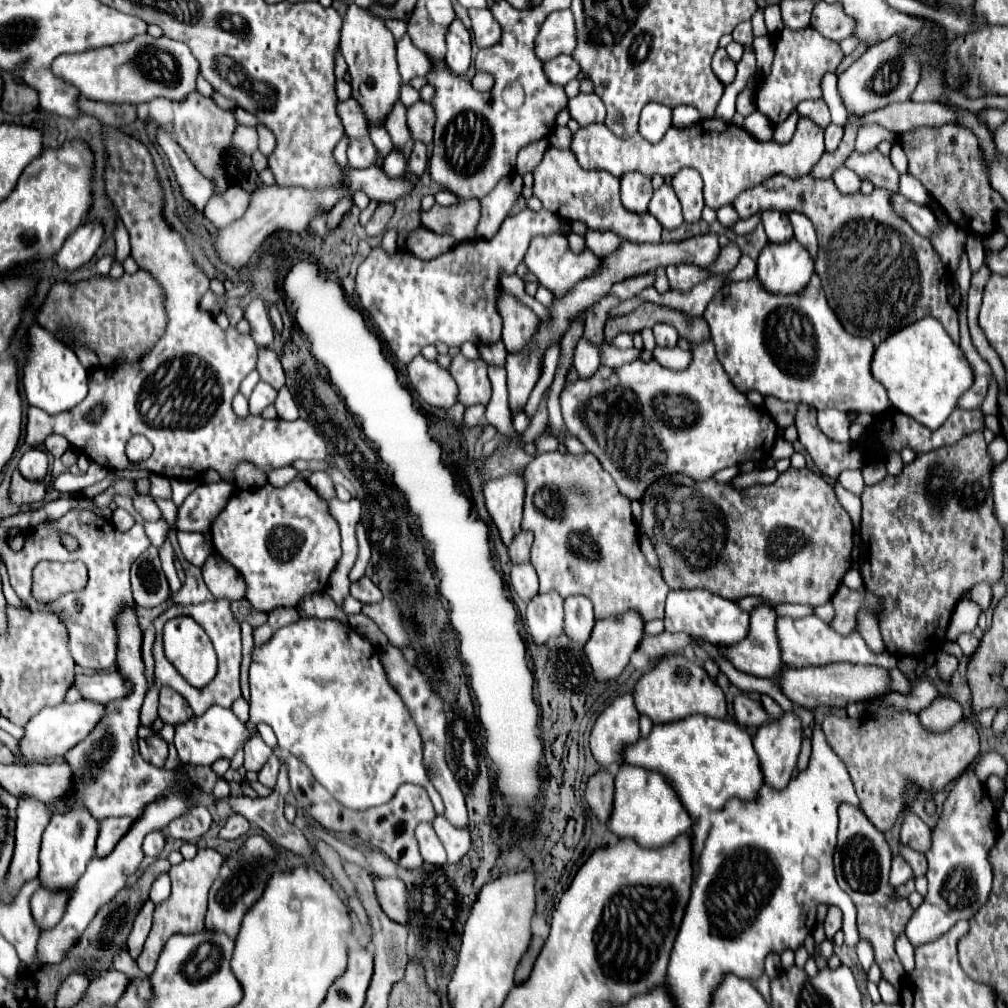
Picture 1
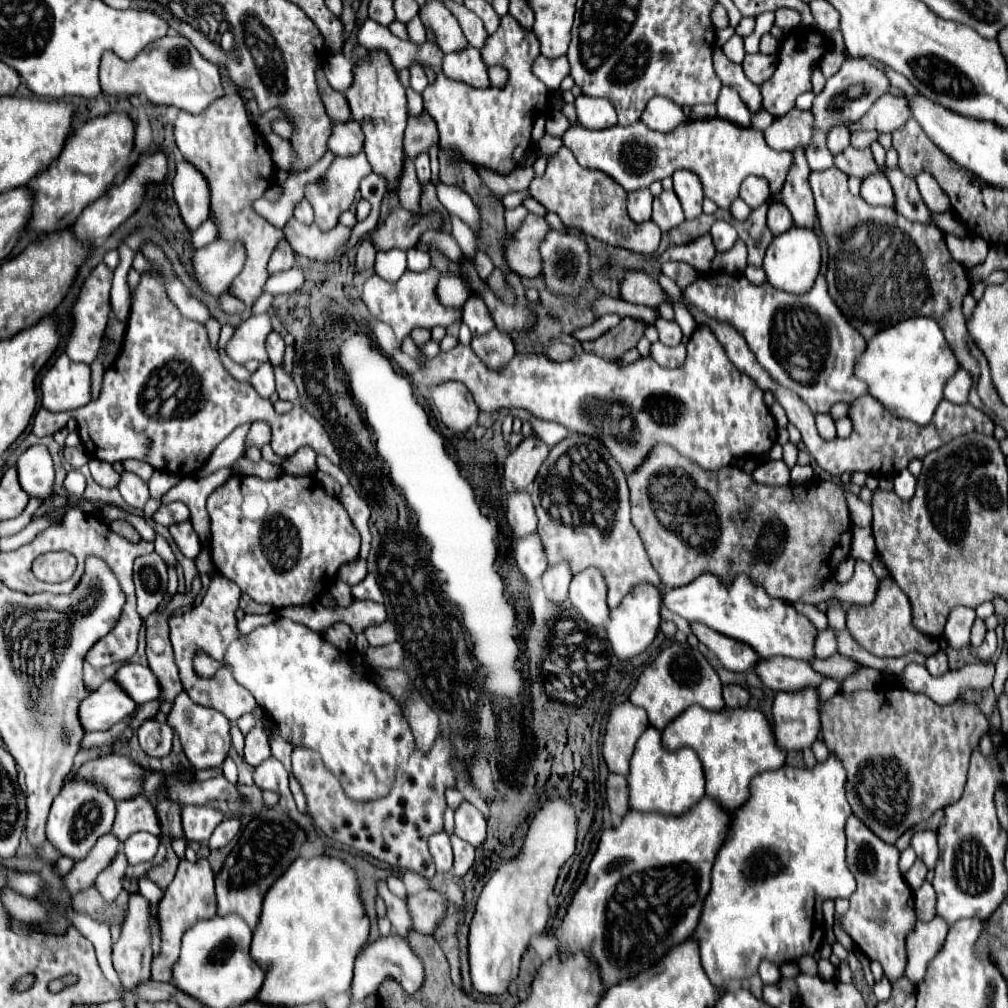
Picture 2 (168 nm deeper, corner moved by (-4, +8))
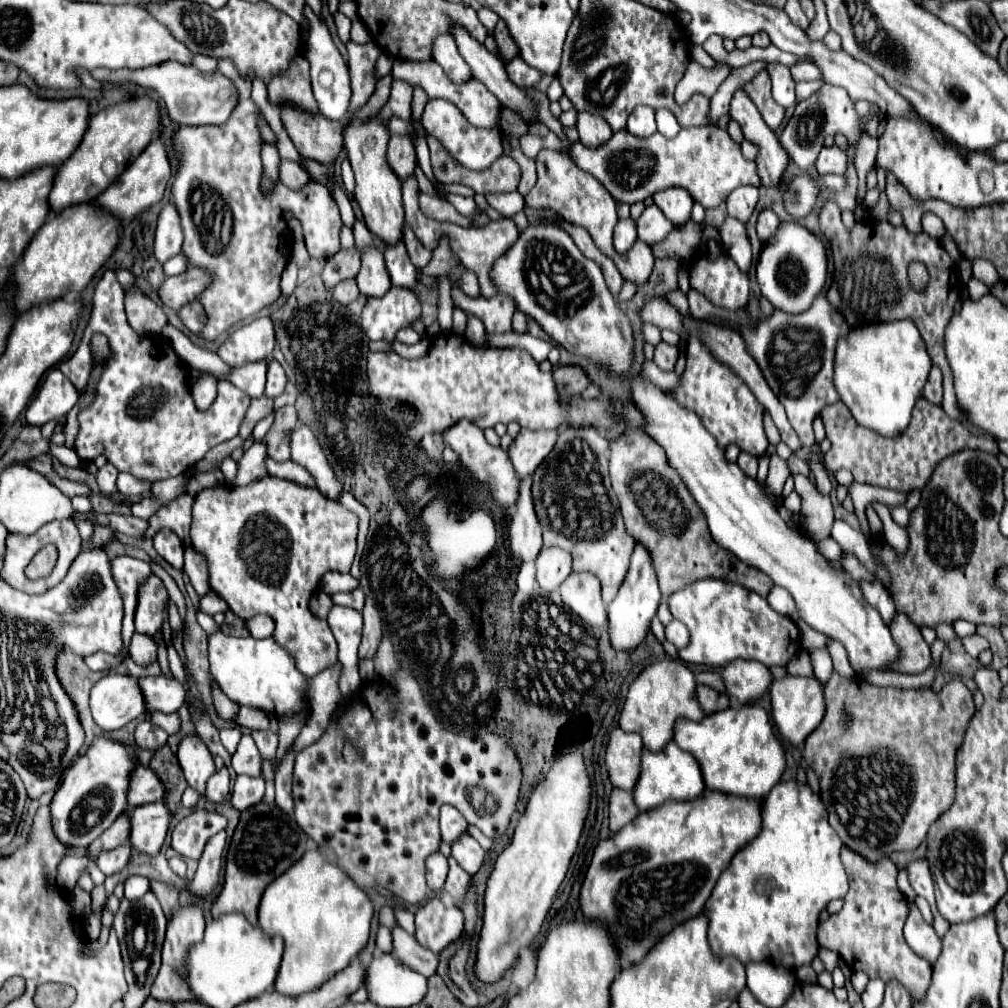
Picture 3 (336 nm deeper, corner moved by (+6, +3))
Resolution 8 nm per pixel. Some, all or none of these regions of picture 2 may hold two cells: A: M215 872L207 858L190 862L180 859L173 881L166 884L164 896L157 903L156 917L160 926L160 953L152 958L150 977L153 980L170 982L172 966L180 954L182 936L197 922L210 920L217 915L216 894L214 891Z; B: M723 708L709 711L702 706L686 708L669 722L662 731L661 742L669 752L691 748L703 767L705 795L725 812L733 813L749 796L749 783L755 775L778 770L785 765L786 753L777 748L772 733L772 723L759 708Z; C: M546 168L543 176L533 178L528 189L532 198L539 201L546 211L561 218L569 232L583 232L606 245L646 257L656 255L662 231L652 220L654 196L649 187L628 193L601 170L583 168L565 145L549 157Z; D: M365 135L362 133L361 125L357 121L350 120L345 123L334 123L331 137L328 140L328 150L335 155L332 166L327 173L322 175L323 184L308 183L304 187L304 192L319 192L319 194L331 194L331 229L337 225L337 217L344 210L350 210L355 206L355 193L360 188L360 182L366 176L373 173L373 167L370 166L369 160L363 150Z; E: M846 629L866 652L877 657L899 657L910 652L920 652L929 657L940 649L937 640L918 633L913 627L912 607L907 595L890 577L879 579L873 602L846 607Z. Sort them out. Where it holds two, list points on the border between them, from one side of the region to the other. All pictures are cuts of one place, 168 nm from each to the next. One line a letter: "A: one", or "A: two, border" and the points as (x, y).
A: one
B: one
C: two, border (627, 192), (625, 208), (628, 215), (638, 223), (651, 219)
D: two, border (363, 150), (350, 156), (336, 157)
E: one

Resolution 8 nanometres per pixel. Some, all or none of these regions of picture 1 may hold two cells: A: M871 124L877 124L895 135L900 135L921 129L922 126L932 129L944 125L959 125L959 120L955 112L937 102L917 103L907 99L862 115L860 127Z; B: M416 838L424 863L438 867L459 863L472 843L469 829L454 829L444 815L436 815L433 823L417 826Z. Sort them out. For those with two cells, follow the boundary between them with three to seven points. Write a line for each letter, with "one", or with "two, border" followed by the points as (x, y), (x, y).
A: one
B: two, border (432, 823), (436, 836), (445, 850), (448, 862)

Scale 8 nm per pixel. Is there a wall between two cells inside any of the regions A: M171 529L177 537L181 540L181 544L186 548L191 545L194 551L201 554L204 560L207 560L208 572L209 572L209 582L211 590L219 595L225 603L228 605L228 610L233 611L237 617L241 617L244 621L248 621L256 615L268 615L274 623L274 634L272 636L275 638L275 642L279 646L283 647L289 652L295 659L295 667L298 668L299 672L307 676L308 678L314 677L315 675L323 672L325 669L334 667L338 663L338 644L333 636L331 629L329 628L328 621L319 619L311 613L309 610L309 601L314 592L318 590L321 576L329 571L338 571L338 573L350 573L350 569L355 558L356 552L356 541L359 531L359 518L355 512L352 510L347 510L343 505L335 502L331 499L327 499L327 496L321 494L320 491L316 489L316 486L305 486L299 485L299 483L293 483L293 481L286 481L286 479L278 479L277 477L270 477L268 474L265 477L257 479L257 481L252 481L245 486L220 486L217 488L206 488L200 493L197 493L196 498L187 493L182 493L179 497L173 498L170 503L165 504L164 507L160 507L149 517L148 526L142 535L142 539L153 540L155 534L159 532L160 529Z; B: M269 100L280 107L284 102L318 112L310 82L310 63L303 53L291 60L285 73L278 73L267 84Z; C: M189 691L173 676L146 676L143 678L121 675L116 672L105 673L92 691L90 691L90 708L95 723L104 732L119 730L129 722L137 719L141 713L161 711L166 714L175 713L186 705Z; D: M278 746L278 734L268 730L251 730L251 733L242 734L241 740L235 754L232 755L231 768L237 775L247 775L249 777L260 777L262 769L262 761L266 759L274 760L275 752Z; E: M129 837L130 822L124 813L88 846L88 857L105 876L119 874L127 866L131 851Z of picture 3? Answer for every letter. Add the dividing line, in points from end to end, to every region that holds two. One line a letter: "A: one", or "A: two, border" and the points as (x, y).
A: two, border (195, 499), (191, 508), (191, 523), (189, 527), (189, 540), (191, 544)
B: one
C: two, border (140, 678), (139, 685), (148, 711)
D: two, border (250, 733), (256, 749), (263, 760)
E: two, border (127, 843), (124, 842), (121, 845), (103, 850), (94, 861)

